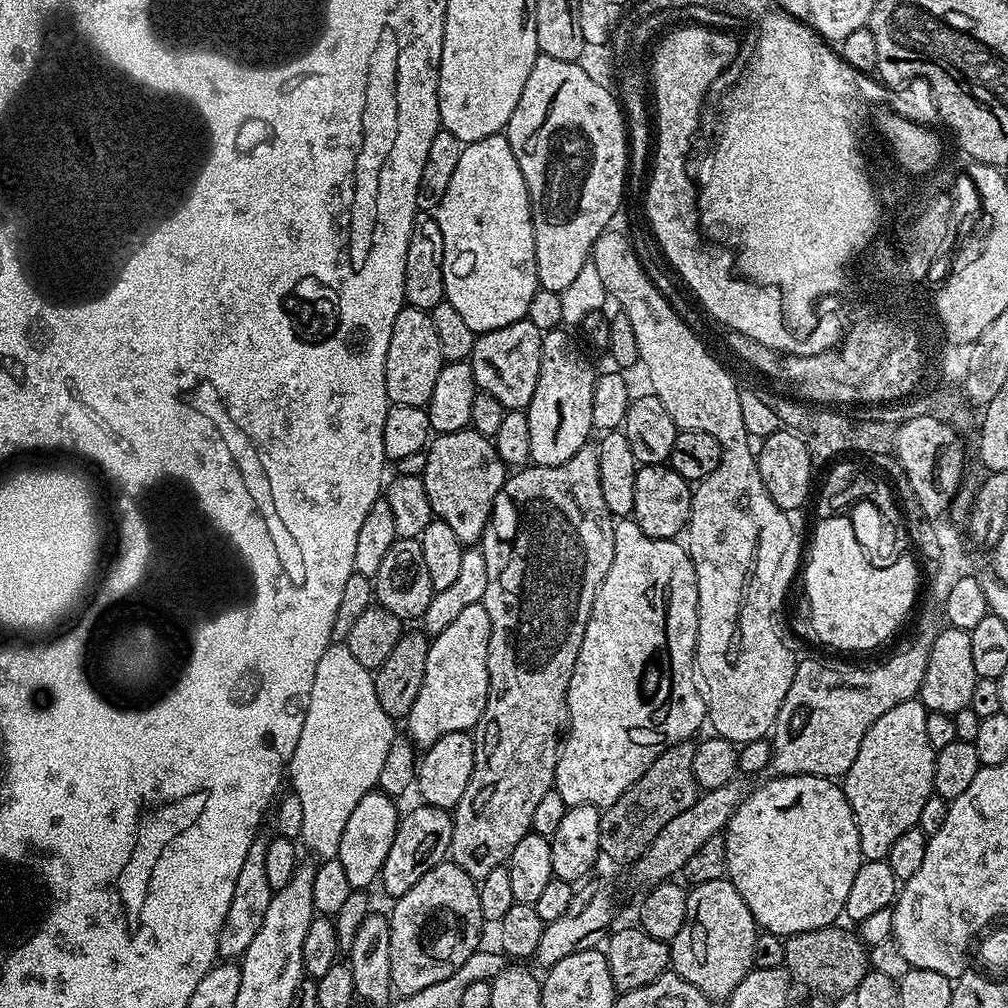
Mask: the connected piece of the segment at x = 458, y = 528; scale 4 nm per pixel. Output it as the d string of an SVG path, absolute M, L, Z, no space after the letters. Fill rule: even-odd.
M467 427L457 432L433 435L426 453L422 479L433 517L446 522L466 546L479 545L492 513L494 498L498 490L504 488L506 479L506 466L502 458L498 458L495 443Z

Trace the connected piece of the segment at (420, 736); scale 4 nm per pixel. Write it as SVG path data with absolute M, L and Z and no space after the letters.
M483 603L471 604L458 614L458 618L454 618L454 622L450 622L450 626L446 626L446 630L442 630L442 634L431 637L426 654L426 678L422 678L422 690L418 690L418 699L414 701L414 706L410 706L410 714L406 718L408 732L416 739L420 750L427 750L446 734L475 729L476 723L482 718L488 697L488 647L491 629L492 619L490 614L486 614Z

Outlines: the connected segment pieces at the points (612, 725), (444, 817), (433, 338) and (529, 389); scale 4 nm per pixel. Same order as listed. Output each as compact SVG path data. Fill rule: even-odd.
M620 518L616 520L616 529L614 530L614 562L610 562L610 570L606 570L606 578L602 578L602 586L597 590L594 598L594 606L590 610L590 618L586 622L586 634L582 634L582 646L578 650L578 662L574 662L574 674L570 674L570 686L568 687L568 723L566 725L566 735L562 740L560 756L556 759L556 782L554 790L558 794L562 794L562 802L566 802L568 807L574 806L594 806L598 809L609 808L614 802L618 802L618 798L622 798L622 794L626 794L626 790L630 790L630 786L634 786L634 782L638 782L638 778L642 778L642 774L646 774L646 770L650 770L650 766L655 760L666 751L670 746L680 744L684 740L692 740L695 732L706 724L706 696L702 691L701 685L698 683L698 673L696 671L696 635L698 634L698 582L694 574L694 566L692 560L688 556L687 547L683 543L676 540L659 540L658 538L650 538L631 518Z
M421 803L420 808L413 812L404 812L399 824L396 825L394 842L390 846L390 854L386 854L386 862L380 871L379 887L384 887L384 892L392 898L403 898L408 892L415 889L418 878L426 874L426 870L434 870L434 866L445 863L452 847L452 818L453 813L447 808L436 808L433 804Z
M405 306L394 318L394 330L390 334L390 346L386 350L386 394L393 404L423 408L434 394L434 381L445 366L442 346L438 346L438 334L434 330L431 315L422 308Z
M527 318L500 327L498 330L479 333L469 356L477 389L497 398L506 410L527 409L538 386L541 373L541 348L543 329Z

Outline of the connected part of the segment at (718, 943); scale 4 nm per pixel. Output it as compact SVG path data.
M725 878L714 882L702 882L689 891L686 902L686 922L682 922L682 930L670 942L670 968L677 976L681 976L690 986L694 986L709 1001L727 1001L728 995L746 978L754 967L754 942L758 935L756 919L750 914L750 906L742 902L742 894L734 890L732 881Z

